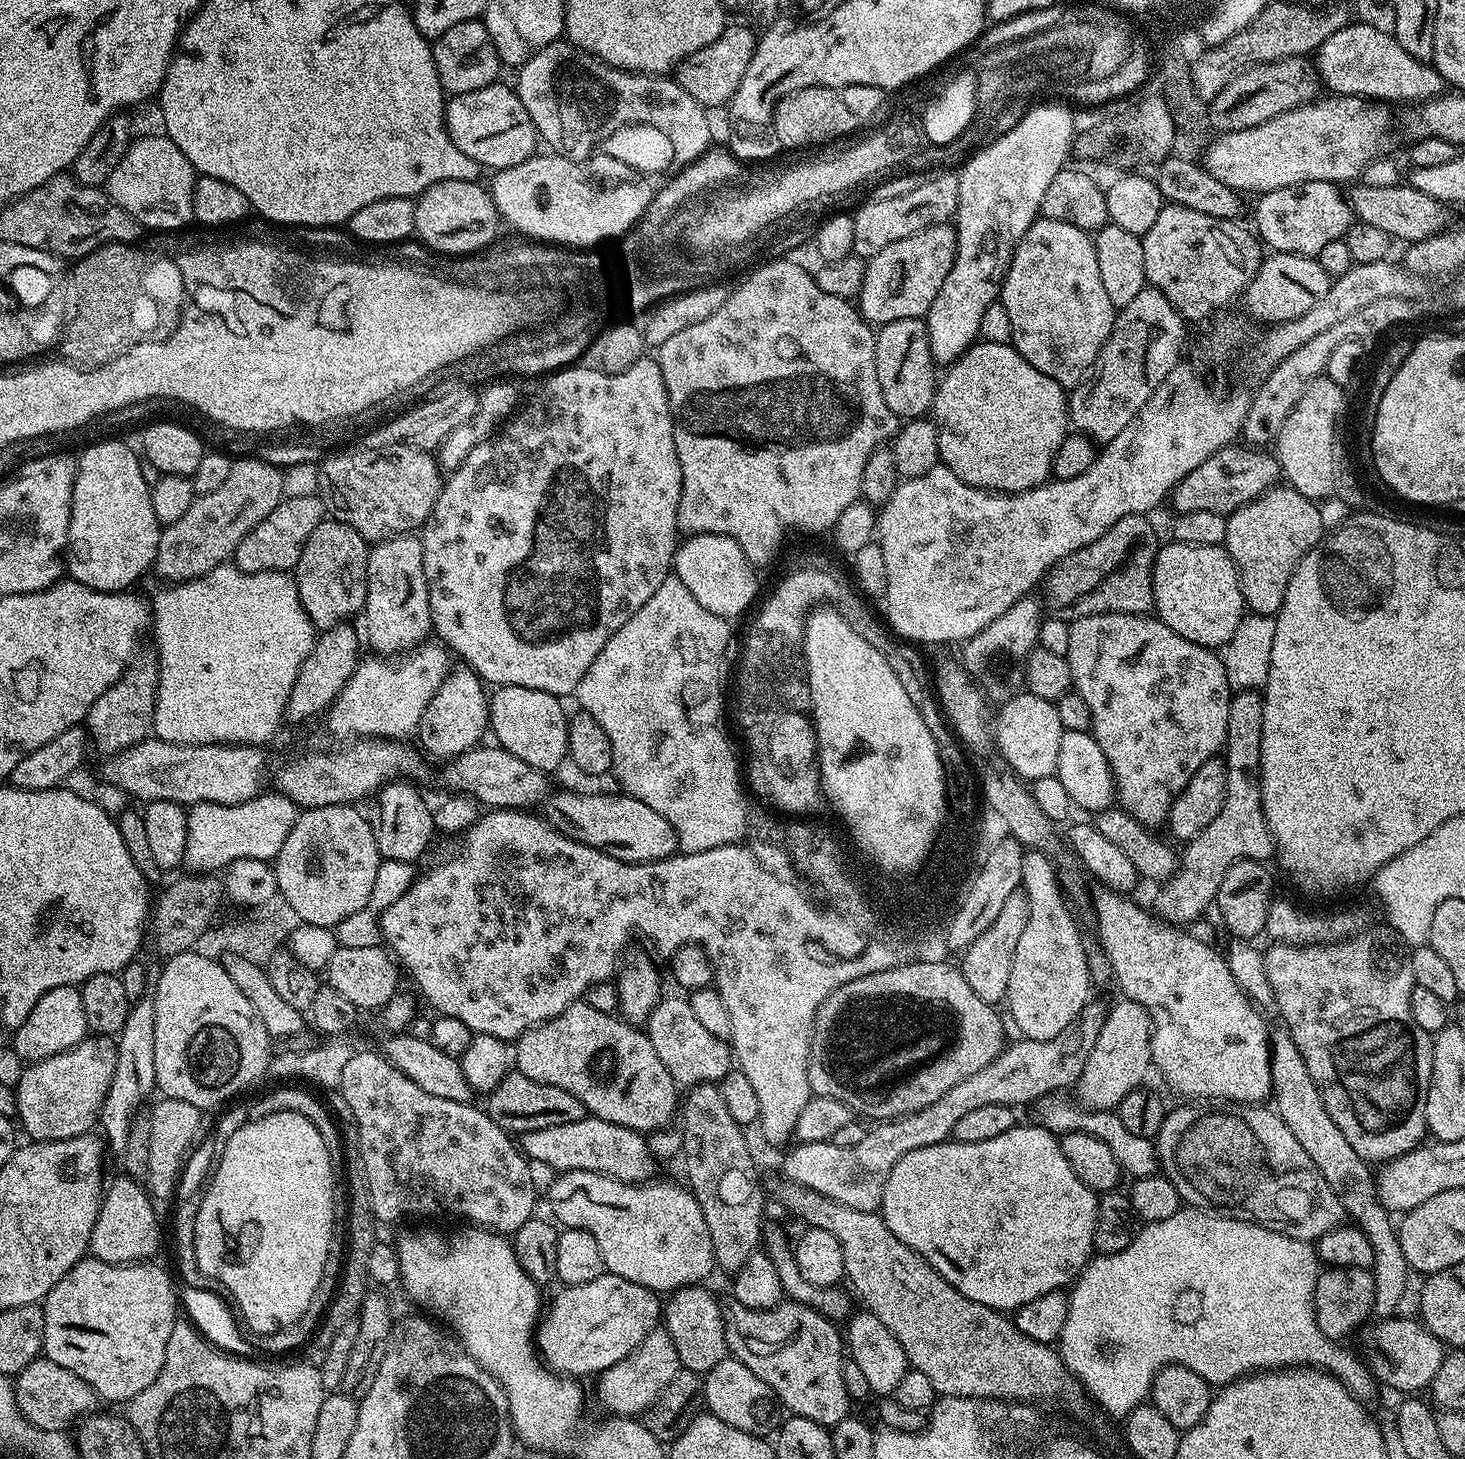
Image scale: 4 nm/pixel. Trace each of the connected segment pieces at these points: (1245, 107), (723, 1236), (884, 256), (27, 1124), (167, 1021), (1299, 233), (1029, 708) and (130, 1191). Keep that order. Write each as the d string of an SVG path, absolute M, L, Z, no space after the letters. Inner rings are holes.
M1291 56L1278 62L1256 64L1238 73L1222 86L1219 94L1211 97L1206 108L1206 120L1220 128L1216 130L1221 133L1246 130L1270 122L1270 118L1278 118L1278 114L1286 114L1286 110L1294 110L1300 104L1310 103L1321 95L1320 88L1322 90L1320 74L1311 59Z
M719 1083L693 1084L688 1097L682 1100L682 1146L680 1152L684 1156L684 1172L693 1198L702 1206L702 1218L706 1218L706 1230L710 1230L710 1242L714 1246L716 1268L719 1271L735 1274L746 1266L747 1260L761 1247L762 1235L766 1227L764 1221L764 1188L756 1177L756 1164L752 1161L752 1152L748 1149L748 1140L744 1137L745 1129L734 1118L730 1118L730 1110L726 1110L726 1102L722 1099Z
M951 223L930 226L926 230L918 230L918 234L910 234L910 238L890 242L890 246L878 250L878 254L874 254L864 265L862 290L858 297L861 316L873 326L898 322L898 318L923 317L930 310L934 298L938 298L938 290L942 290L942 282L946 282L946 274L950 274L955 257L956 230Z
M89 1034L78 1046L62 1054L54 1054L45 1060L29 1063L16 1087L16 1115L19 1127L29 1141L65 1140L91 1133L100 1119L100 1107L110 1088L110 1078L114 1078L116 1045L109 1037Z
M200 950L183 952L177 956L169 956L163 961L164 969L160 977L155 977L156 993L151 997L154 1002L154 1074L156 1088L167 1098L178 1098L182 1102L190 1102L190 1106L198 1106L208 1110L223 1100L231 1101L235 1092L252 1084L260 1075L269 1071L270 1037L266 1026L262 1026L262 1018L254 1014L254 1006L238 986L234 986L234 978L226 974L223 963L219 959L211 960L203 956Z
M1325 180L1270 190L1263 193L1257 200L1260 201L1256 204L1257 229L1255 228L1255 231L1267 247L1269 244L1269 249L1272 252L1285 252L1295 256L1310 256L1313 258L1319 257L1322 246L1326 246L1329 242L1335 240L1342 240L1345 234L1348 233L1348 227L1354 223L1352 208L1348 204L1347 195L1337 185Z
M1021 690L1016 696L1003 701L999 708L994 716L994 744L1000 747L1005 762L1009 764L1005 765L1025 782L1053 775L1058 766L1058 748L1065 732L1057 705Z
M125 1174L118 1176L102 1193L98 1218L94 1222L88 1247L95 1259L107 1264L144 1262L155 1257L152 1255L160 1244L160 1224L156 1221L157 1205L141 1181Z

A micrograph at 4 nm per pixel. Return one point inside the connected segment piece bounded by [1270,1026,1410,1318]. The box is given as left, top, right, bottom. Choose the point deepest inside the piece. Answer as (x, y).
(1298, 1103)

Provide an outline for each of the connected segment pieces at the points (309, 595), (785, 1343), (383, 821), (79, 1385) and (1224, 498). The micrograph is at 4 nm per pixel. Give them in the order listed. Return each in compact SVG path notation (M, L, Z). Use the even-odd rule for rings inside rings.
M325 518L310 534L294 570L294 579L303 608L318 630L328 631L363 611L369 551L369 543L344 520Z
M731 1294L720 1300L720 1309L728 1356L742 1362L746 1370L754 1370L791 1415L825 1426L848 1417L848 1407L853 1407L854 1402L848 1397L846 1382L842 1382L846 1344L841 1329L839 1332L833 1321L818 1310L795 1302L785 1302L770 1310L750 1310L750 1306L742 1306Z
M393 782L381 788L371 804L369 820L381 859L410 863L418 861L436 834L433 809L420 797L419 790L412 782Z
M47 1358L30 1362L26 1370L15 1376L14 1398L26 1422L43 1432L64 1432L72 1423L75 1425L81 1418L93 1415L98 1408L96 1391L89 1384L66 1370L66 1366L58 1366L58 1362Z
M1229 446L1219 448L1202 466L1190 470L1182 482L1172 489L1170 504L1176 507L1177 513L1206 510L1213 514L1228 516L1250 501L1258 499L1263 492L1277 487L1281 479L1280 464L1275 455L1268 450L1257 450L1252 446ZM1277 479L1277 480L1276 480Z

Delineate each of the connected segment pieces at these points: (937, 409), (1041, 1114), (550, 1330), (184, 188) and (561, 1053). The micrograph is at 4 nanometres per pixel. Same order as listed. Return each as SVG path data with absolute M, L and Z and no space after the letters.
M977 342L972 347L967 348L955 362L947 365L945 372L948 373L945 376L943 373L939 377L936 396L932 399L930 409L938 430L940 464L954 474L958 474L958 478L962 478L962 482L975 488L985 488L988 492L1025 492L1031 488L1039 488L1041 484L1045 483L1052 476L1052 463L1054 462L1054 454L1058 454L1058 446L1062 446L1064 439L1070 435L1066 389L1058 382L1054 382L1054 378L1046 378L1046 374L1042 374L1042 370L1034 370L1034 366L1030 366L1030 362L1026 362L1026 358L1022 358L1022 354L1018 354L1011 344Z
M1049 1094L1038 1098L1030 1108L1033 1118L1036 1119L1033 1120L1035 1127L1045 1128L1047 1132L1051 1132L1057 1138L1065 1136L1068 1132L1090 1134L1090 1138L1098 1138L1098 1142L1106 1142L1106 1146L1110 1146L1114 1158L1118 1158L1121 1173L1128 1175L1129 1172L1129 1177L1132 1178L1157 1175L1156 1146L1152 1140L1138 1138L1138 1134L1126 1130L1122 1118L1118 1118L1118 1114L1114 1110L1096 1112L1093 1108L1077 1106L1075 1103L1067 1104L1063 1100L1064 1098L1060 1094Z
M605 1271L603 1276L594 1278L594 1282L582 1282L581 1284L569 1284L559 1289L561 1292L552 1300L552 1305L547 1305L546 1311L543 1313L542 1319L538 1325L538 1335L535 1337L534 1343L538 1349L539 1355L542 1357L543 1363L551 1368L557 1374L563 1374L569 1378L581 1378L580 1376L592 1376L604 1372L610 1366L614 1366L618 1362L622 1362L622 1358L626 1358L637 1348L642 1342L642 1338L646 1338L646 1334L650 1334L652 1328L657 1327L658 1321L662 1316L662 1300L655 1292L651 1292L646 1286L638 1286L638 1282L630 1282L626 1278L618 1278L613 1272Z
M166 134L160 136L144 136L133 139L132 144L126 150L126 158L118 162L114 174L110 174L106 191L108 197L115 204L122 206L126 214L130 214L145 229L160 228L159 230L180 230L185 227L187 220L193 219L192 215L192 191L198 179L198 173L192 167L192 163L174 146L174 142Z
M586 1002L566 1006L562 1014L523 1032L514 1042L514 1068L526 1074L526 1078L534 1078L534 1082L558 1086L558 1090L574 1094L574 1098L582 1102L585 1113L597 1116L599 1120L626 1126L635 1132L659 1133L671 1125L668 1123L672 1115L678 1112L678 1085L672 1079L670 1070L662 1066L662 1058L658 1058L647 1031L631 1026L615 1015L594 1010L594 1006Z

